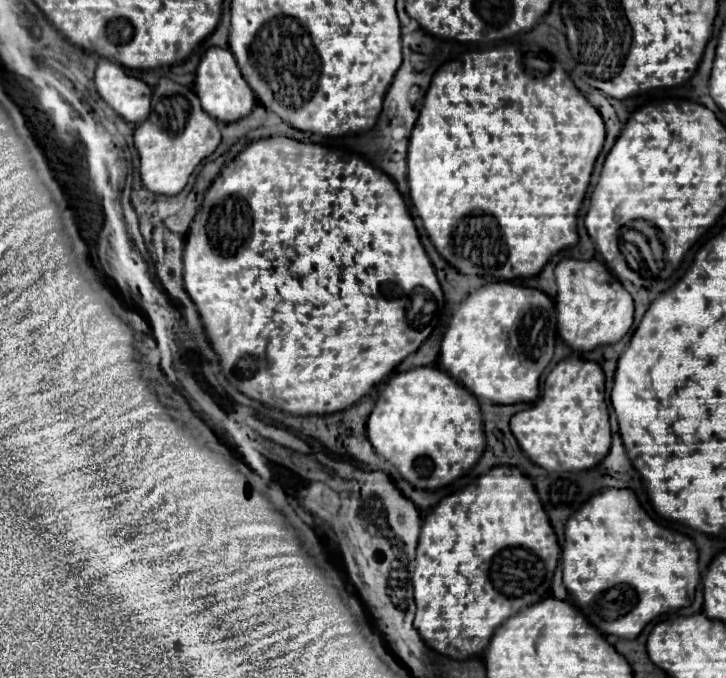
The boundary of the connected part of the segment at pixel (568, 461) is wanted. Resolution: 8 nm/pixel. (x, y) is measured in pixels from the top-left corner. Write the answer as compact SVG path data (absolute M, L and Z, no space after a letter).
M567 358L546 376L542 400L510 420L512 434L528 458L548 472L588 470L600 464L611 447L612 432L604 400L604 372L594 361Z

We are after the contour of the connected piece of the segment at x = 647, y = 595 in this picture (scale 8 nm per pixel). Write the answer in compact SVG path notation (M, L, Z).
M628 488L602 490L568 518L562 549L562 573L566 590L578 600L576 604L582 608L584 616L602 634L614 634L626 640L634 640L644 626L660 614L690 606L694 600L694 590L700 582L698 550L694 542L688 536L671 531L651 519L638 504L634 492Z

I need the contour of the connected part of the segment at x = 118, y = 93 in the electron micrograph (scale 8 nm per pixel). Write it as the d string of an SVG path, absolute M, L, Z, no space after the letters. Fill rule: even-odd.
M100 60L94 76L100 98L126 122L138 124L148 118L152 90L142 80L126 76L120 64Z

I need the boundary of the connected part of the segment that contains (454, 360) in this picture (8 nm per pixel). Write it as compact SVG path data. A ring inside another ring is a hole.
M504 281L487 283L472 291L450 320L442 338L440 366L476 398L484 398L494 404L516 404L534 402L539 397L541 374L520 364L524 347L515 329L521 325L516 324L520 314L528 308L528 292L530 287L514 286ZM512 344L518 344L518 348Z

